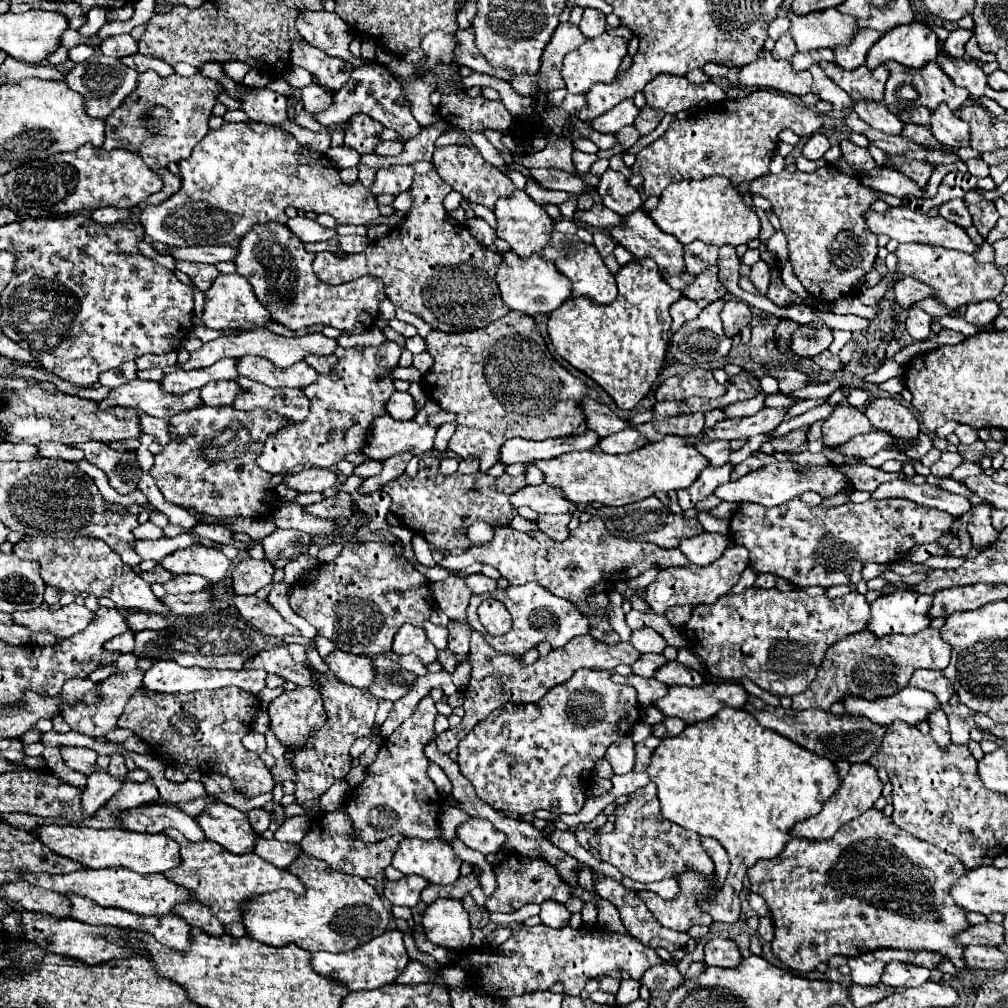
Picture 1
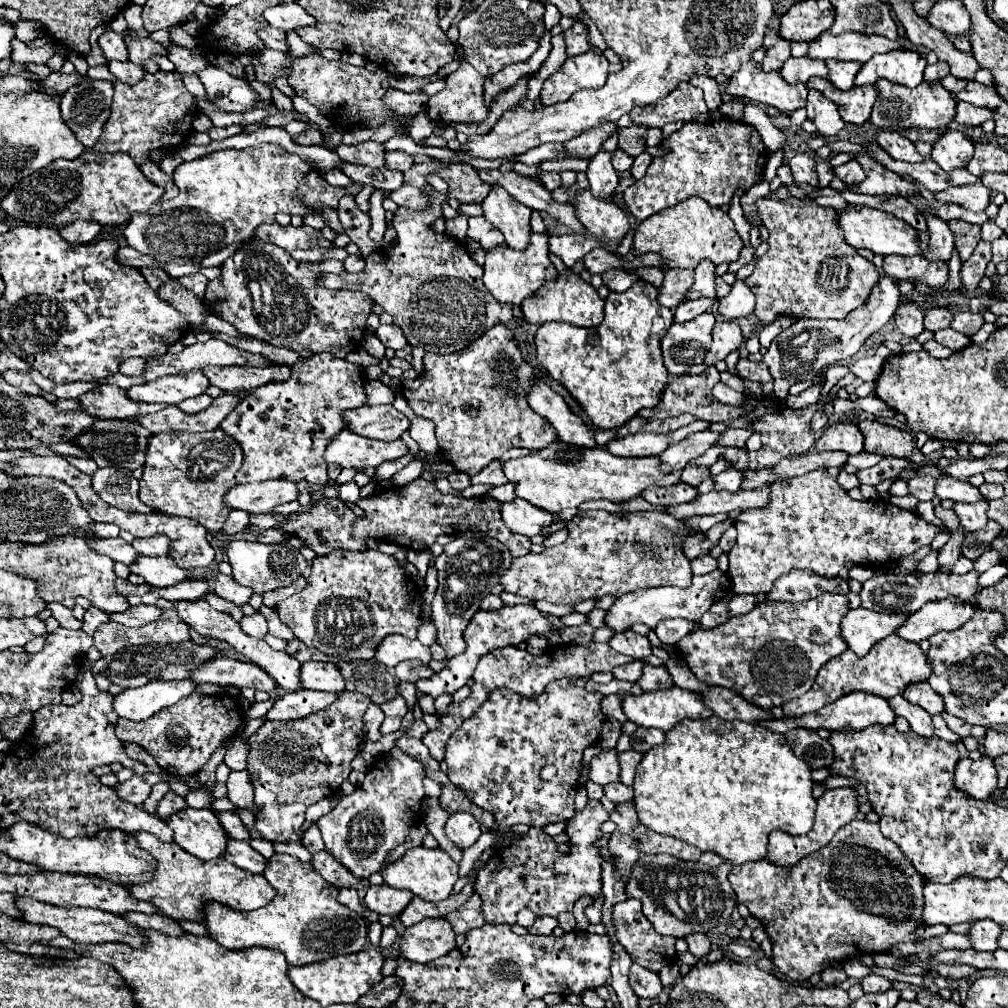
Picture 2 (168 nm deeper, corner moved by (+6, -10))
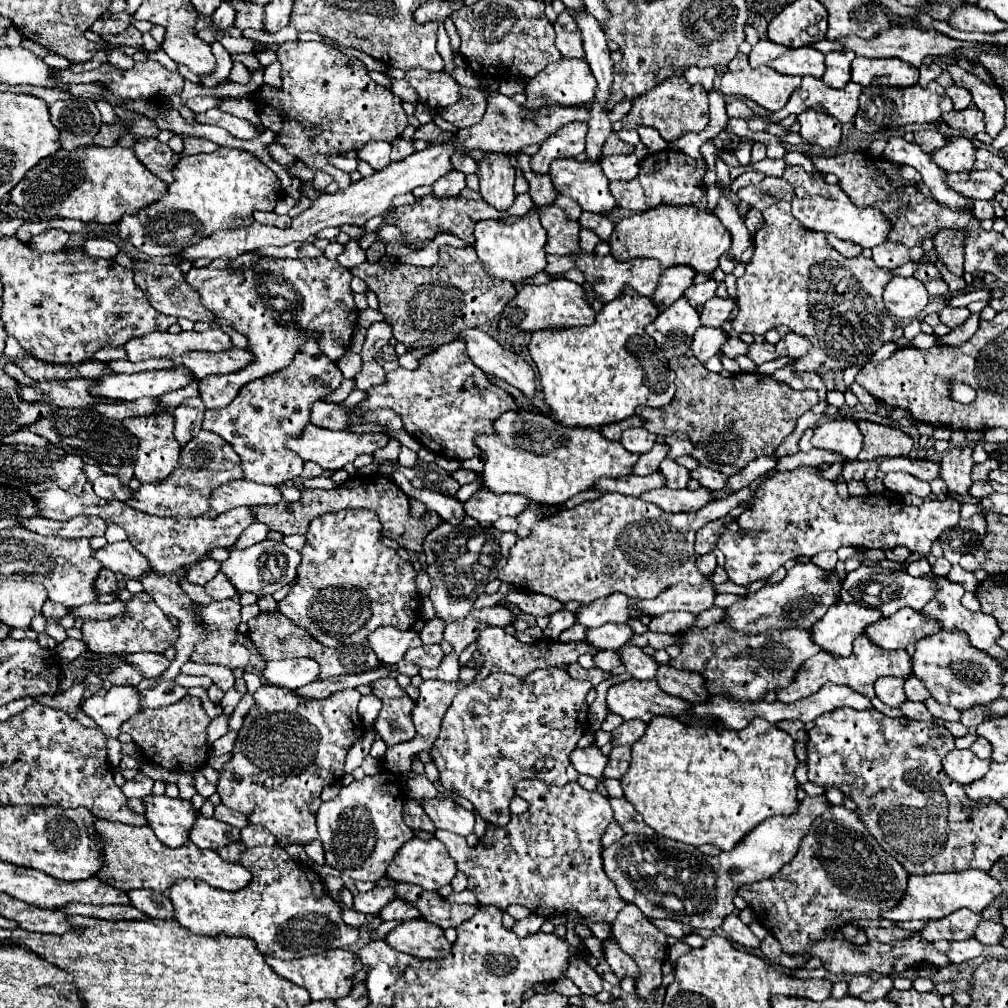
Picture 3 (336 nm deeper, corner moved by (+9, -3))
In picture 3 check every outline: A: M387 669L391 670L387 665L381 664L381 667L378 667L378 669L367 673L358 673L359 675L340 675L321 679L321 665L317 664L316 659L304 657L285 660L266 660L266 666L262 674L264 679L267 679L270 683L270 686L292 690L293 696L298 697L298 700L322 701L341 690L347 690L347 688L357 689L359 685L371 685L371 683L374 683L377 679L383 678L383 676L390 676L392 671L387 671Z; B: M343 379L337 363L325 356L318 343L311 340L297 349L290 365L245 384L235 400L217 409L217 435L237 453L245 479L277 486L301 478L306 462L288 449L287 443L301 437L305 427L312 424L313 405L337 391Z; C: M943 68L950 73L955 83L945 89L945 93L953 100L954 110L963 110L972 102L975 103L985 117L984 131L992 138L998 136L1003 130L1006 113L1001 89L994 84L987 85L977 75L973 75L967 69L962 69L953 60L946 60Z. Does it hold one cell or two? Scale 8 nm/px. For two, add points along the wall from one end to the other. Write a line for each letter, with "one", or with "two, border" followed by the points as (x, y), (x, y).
A: two, border (320, 678), (302, 684), (292, 690)
B: one
C: two, border (954, 85), (960, 85), (965, 88), (970, 93), (972, 101)

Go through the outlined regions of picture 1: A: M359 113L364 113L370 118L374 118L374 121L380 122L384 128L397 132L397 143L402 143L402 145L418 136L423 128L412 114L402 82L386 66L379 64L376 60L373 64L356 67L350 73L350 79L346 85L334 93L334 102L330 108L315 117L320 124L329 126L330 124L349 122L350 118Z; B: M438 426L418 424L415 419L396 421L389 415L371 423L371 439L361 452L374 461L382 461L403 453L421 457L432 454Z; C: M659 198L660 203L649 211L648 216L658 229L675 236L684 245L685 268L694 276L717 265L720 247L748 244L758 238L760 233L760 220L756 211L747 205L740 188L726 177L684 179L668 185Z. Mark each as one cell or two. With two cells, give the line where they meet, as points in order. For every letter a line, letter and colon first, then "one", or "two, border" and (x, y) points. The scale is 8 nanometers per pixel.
A: one
B: one
C: two, border (684, 245), (698, 239), (705, 243), (714, 243), (719, 247)

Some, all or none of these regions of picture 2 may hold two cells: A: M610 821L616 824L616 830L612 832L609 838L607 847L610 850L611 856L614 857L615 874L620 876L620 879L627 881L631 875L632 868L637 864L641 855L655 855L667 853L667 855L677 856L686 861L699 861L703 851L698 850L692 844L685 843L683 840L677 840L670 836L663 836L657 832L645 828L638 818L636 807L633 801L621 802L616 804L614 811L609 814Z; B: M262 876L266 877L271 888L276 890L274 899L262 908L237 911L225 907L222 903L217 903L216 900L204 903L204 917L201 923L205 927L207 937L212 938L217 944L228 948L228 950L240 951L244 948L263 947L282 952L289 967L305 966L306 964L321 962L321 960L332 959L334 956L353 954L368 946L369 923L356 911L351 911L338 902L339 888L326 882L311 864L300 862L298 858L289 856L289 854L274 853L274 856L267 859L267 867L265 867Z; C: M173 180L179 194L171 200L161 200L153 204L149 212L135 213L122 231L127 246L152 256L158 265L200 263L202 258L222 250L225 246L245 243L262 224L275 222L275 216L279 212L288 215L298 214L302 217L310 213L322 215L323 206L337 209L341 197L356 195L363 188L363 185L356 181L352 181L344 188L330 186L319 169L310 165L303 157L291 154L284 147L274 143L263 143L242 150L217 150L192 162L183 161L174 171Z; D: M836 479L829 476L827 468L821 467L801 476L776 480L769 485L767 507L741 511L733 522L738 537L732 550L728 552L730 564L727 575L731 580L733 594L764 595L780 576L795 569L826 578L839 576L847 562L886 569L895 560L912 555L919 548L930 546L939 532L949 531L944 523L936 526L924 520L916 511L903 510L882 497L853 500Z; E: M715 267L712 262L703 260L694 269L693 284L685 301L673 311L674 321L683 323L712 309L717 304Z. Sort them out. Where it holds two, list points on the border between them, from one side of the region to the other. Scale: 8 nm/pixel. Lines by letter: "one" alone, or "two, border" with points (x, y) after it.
A: one
B: one
C: one
D: one
E: two, border (715, 299), (708, 296), (700, 296), (685, 301)

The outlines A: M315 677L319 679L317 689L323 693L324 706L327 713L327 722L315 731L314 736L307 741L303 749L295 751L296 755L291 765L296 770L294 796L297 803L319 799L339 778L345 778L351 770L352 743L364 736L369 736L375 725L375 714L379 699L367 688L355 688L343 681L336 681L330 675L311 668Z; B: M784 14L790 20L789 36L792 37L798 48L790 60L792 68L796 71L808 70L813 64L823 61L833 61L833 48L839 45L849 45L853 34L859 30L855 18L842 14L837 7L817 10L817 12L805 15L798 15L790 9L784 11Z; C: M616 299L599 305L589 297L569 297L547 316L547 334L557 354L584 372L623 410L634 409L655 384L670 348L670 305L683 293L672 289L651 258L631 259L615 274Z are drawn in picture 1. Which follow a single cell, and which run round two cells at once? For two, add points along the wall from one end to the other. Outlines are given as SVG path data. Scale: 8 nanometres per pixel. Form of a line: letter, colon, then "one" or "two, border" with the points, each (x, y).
A: one
B: two, border (832, 49), (822, 47), (798, 51)
C: one

